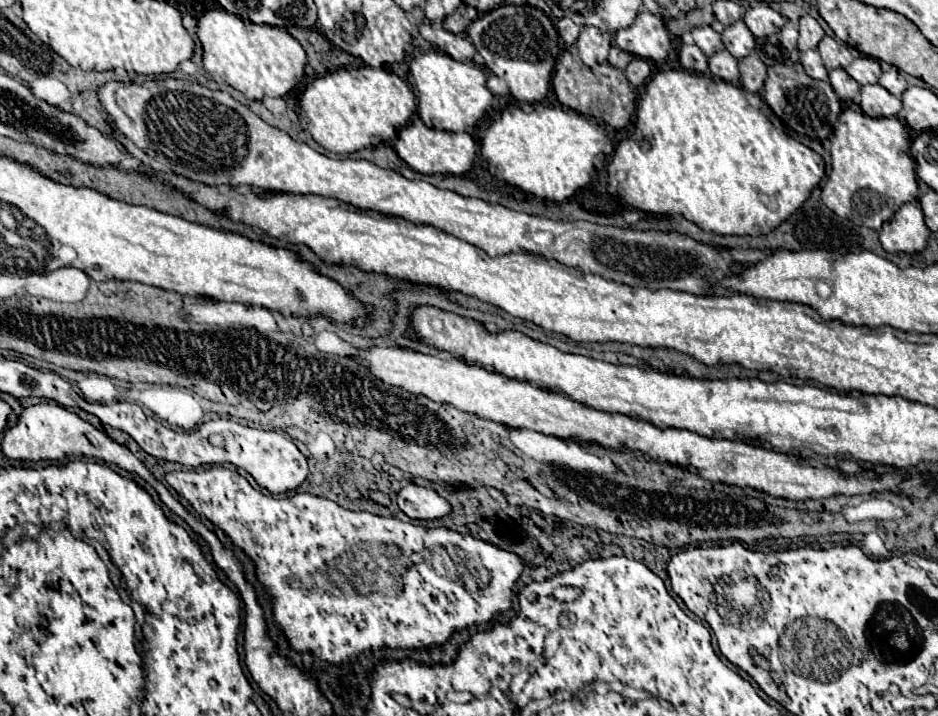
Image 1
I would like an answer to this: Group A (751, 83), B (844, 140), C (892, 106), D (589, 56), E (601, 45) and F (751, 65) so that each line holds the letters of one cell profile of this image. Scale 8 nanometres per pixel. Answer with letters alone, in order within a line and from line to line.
A F
B
C
D E

